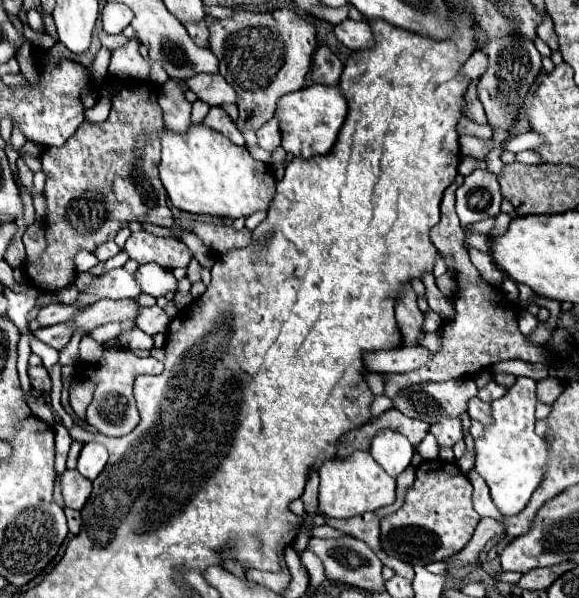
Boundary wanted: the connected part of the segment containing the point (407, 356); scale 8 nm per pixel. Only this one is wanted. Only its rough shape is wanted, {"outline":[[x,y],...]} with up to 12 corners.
{"outline":[[426,347],[366,351],[374,373],[420,369],[432,353]]}

